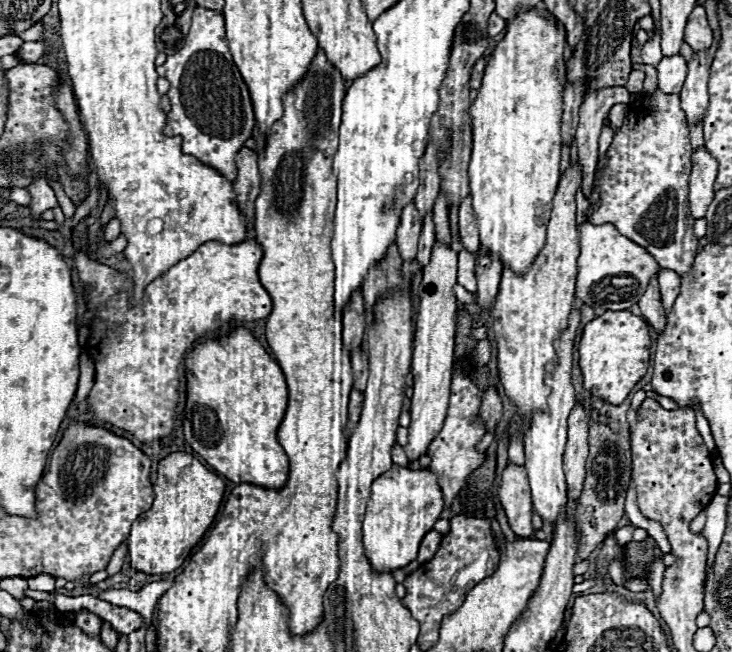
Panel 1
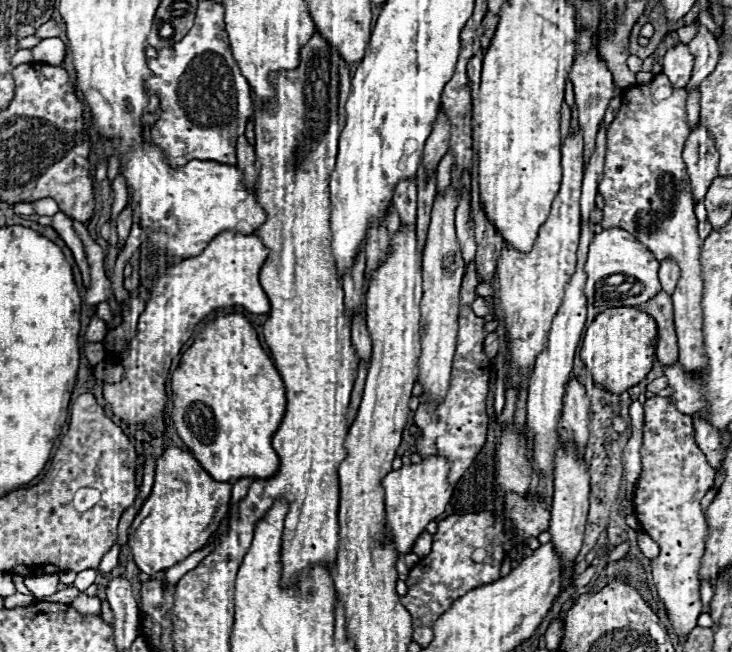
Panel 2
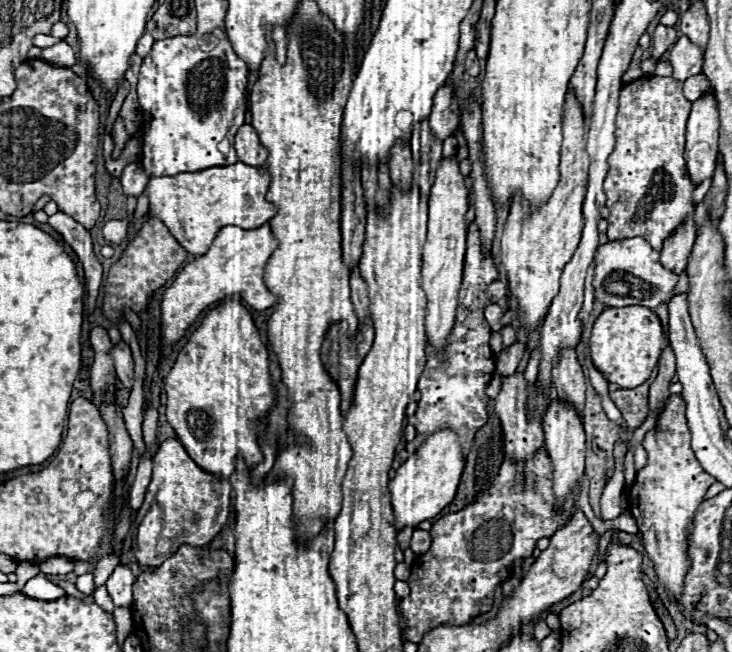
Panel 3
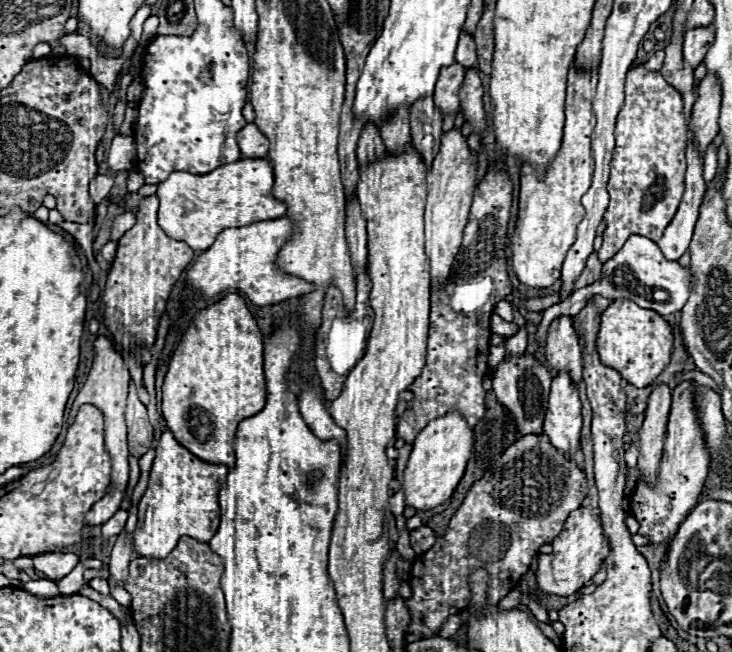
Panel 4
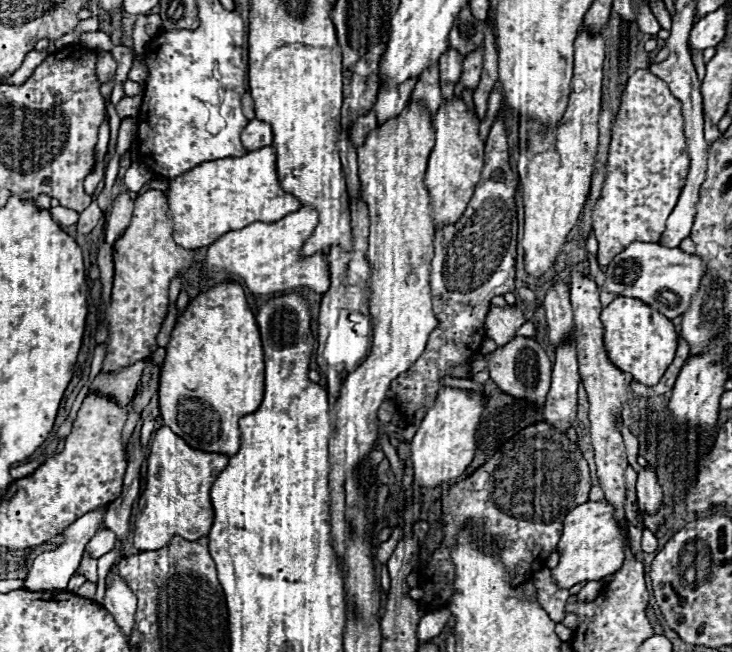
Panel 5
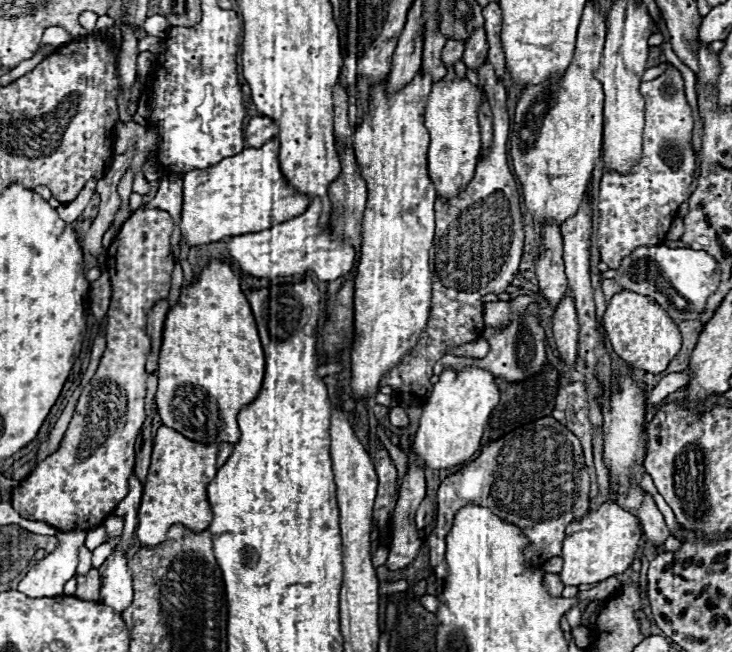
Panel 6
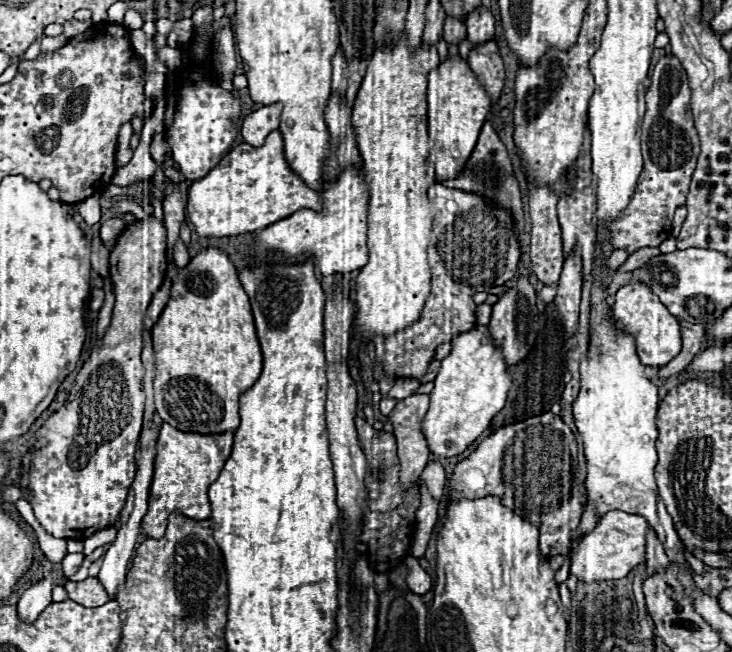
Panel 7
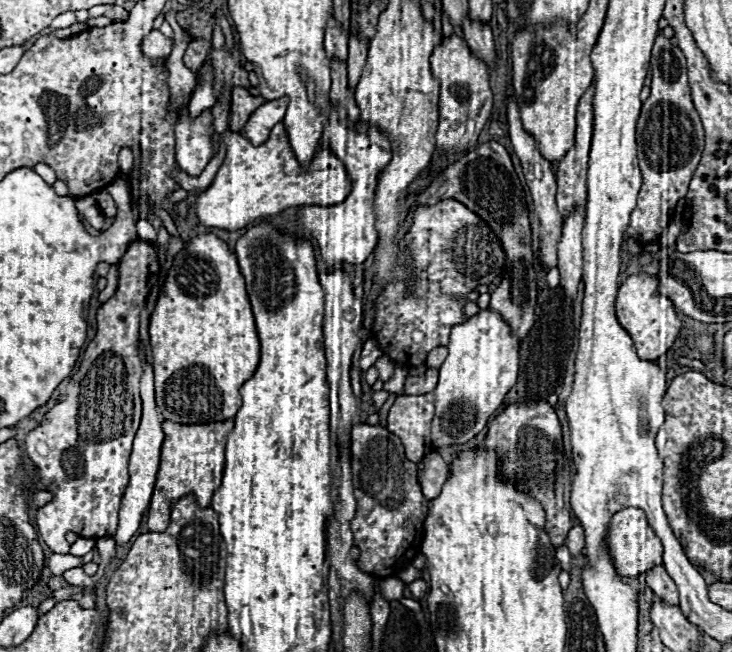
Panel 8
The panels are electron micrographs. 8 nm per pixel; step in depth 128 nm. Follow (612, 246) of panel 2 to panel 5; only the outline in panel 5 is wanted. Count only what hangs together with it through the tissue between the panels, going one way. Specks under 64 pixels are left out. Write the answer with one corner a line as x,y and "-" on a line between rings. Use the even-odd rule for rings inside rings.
632,242
630,246
626,246
620,254
616,254
616,258
608,264
606,270
606,280
600,286
602,290
614,292
616,296
632,296
638,298
642,302
646,302
648,306
652,306
654,310
662,312
664,316
668,316
670,320
676,316
682,316
688,308
690,296
698,290
700,286
700,278
706,272
706,264
694,256
694,254
684,254
678,248
664,248
660,244
652,244
652,242
-
662,292
672,292
672,302
674,304
662,304
658,302
658,296

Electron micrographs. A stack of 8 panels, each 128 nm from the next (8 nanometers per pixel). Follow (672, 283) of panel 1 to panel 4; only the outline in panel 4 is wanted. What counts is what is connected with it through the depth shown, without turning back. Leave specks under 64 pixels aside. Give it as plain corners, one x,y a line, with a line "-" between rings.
688,134
688,140
690,142
688,142
688,150
686,150
686,158
688,158
686,190
684,190
676,216
672,218
672,222
664,230
664,236
658,242
660,250
664,252
664,256
668,260
680,260
682,254
688,250
692,232
696,226
696,218
700,214
698,210
700,210
704,192
706,192
706,180
702,178
704,162
700,158
700,152
692,144
692,134

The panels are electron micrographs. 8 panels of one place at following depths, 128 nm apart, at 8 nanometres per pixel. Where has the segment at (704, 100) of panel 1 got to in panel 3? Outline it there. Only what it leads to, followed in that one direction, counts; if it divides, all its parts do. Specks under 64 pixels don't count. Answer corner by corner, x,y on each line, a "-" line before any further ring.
696,2
688,8
688,12
684,12
682,16
682,22
680,22
680,28
682,32
692,40
696,42
696,46
702,48
702,52
706,52
706,46
708,46
708,32
710,32
710,22
708,22
708,16
706,16
706,8
702,2

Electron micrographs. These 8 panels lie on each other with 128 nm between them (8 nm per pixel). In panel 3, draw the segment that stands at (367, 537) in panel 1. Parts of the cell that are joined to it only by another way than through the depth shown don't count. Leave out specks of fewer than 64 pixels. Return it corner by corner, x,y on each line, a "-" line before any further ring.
440,430
434,432
398,470
396,476
390,478
388,482
388,490
392,496
392,508
394,508
394,518
396,518
396,528
404,530
406,526
416,530
420,522
434,518
436,514
440,514
456,496
456,488
460,482
464,470
464,460
462,460
462,450
460,450
460,442
456,438
456,434
452,430

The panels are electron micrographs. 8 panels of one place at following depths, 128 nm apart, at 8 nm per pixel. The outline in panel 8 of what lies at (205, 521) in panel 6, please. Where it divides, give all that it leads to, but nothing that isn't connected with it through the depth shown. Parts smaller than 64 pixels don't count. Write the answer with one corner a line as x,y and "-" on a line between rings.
234,420
216,422
216,424
174,424
164,422
164,442
162,442
162,456
160,456
160,470
156,476
156,486
148,510
148,528
152,532
164,532
170,522
170,510
172,506
192,494
196,498
196,504
200,508
206,508
210,504
212,492
220,486
222,474
224,474
224,450
228,434
234,428

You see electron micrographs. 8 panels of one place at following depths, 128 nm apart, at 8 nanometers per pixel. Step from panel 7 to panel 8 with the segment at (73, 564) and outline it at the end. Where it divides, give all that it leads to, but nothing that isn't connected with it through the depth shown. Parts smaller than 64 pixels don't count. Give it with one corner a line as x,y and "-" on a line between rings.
78,538
72,546
70,546
70,554
72,556
84,556
94,548
94,540
92,538

